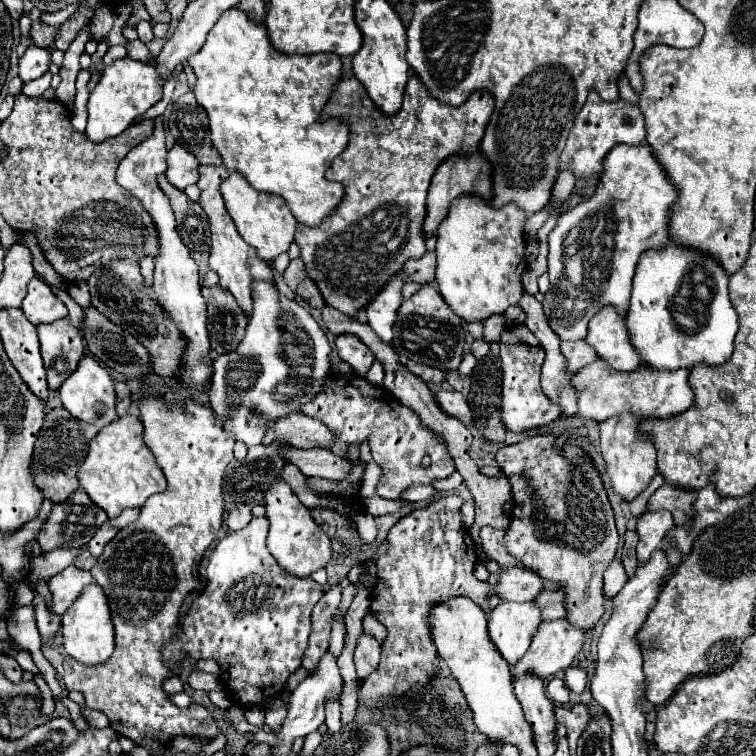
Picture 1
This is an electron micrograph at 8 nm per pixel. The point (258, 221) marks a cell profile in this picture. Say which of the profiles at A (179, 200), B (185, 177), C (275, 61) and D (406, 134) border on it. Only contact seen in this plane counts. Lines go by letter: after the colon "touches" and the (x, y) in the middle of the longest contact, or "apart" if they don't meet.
A: apart
B: apart
C: touches (266, 192)
D: touches (294, 230)

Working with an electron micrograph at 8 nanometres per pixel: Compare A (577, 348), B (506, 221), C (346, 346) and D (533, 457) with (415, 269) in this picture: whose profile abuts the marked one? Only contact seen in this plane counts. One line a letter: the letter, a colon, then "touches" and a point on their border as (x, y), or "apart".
A: apart
B: touches (435, 267)
C: apart
D: apart

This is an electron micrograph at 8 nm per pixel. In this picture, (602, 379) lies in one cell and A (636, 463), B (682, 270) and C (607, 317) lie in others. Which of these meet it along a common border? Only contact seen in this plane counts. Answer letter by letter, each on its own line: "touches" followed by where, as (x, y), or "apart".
A: touches (618, 416)
B: touches (664, 370)
C: touches (615, 369)

